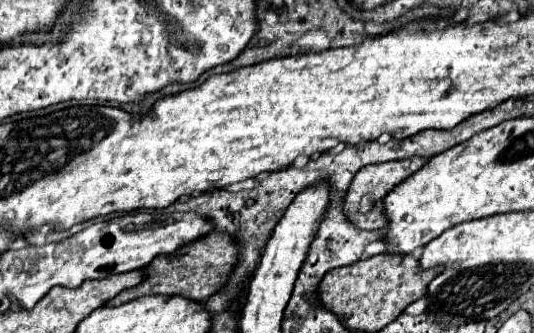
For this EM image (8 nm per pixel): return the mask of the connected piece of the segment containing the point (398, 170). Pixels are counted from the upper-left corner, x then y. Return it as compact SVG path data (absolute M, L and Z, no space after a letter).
M411 157L411 159L401 159L401 161L389 161L389 163L379 163L379 165L367 165L363 167L345 197L345 215L349 217L349 221L353 225L357 225L359 229L383 229L387 225L387 215L383 213L383 199L385 195L401 181L405 181L409 175L413 175L415 171L419 171L419 167L423 167L429 159L421 159L421 157Z

